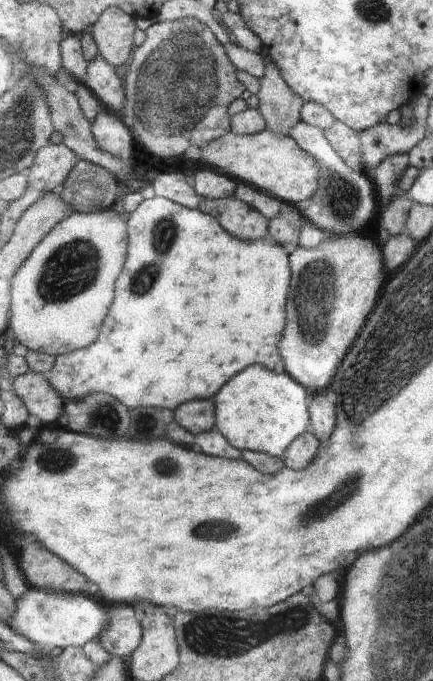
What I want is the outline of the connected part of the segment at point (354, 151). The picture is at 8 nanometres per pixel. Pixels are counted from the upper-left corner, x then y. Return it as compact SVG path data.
M334 120L334 124L326 128L326 137L349 167L359 169L363 166L363 154L357 131L348 128L343 122Z

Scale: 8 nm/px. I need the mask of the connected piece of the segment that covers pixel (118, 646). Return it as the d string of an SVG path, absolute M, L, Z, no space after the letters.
M112 604L108 608L110 626L101 639L114 656L130 660L144 640L143 624L136 618L134 605Z

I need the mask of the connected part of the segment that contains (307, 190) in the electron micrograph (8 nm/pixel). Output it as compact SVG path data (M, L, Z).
M267 128L252 135L228 133L201 150L201 159L220 174L258 188L291 205L314 197L316 180L321 174L320 162L304 151L290 135L274 134Z

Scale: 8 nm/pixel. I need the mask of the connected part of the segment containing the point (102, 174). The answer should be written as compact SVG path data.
M81 159L63 189L61 196L84 212L110 209L116 202L119 180L103 166Z

